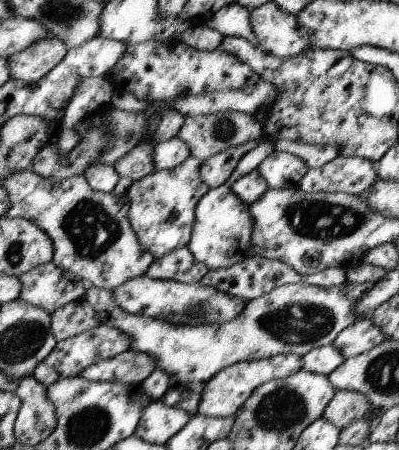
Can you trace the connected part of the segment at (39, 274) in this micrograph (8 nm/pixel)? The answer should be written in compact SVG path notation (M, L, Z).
M52 261L38 265L17 278L21 285L18 298L50 314L57 307L82 298L87 288L81 278L56 267Z

